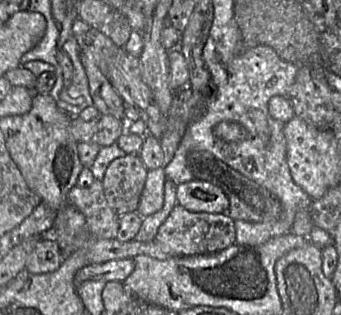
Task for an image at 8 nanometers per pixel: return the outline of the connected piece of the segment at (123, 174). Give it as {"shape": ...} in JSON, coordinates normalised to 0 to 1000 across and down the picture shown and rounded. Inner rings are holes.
{"shape":[[[405,489],[367,492],[320,521],[299,568],[302,606],[320,657],[349,686],[402,667],[431,552]]]}

